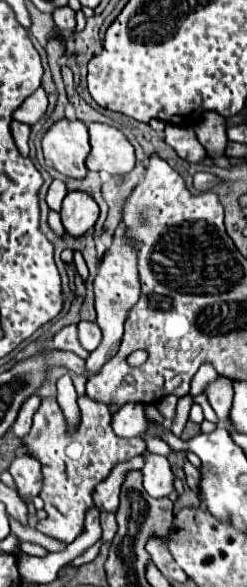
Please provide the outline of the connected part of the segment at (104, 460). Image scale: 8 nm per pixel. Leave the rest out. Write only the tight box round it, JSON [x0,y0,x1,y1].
[23,396,147,542]

